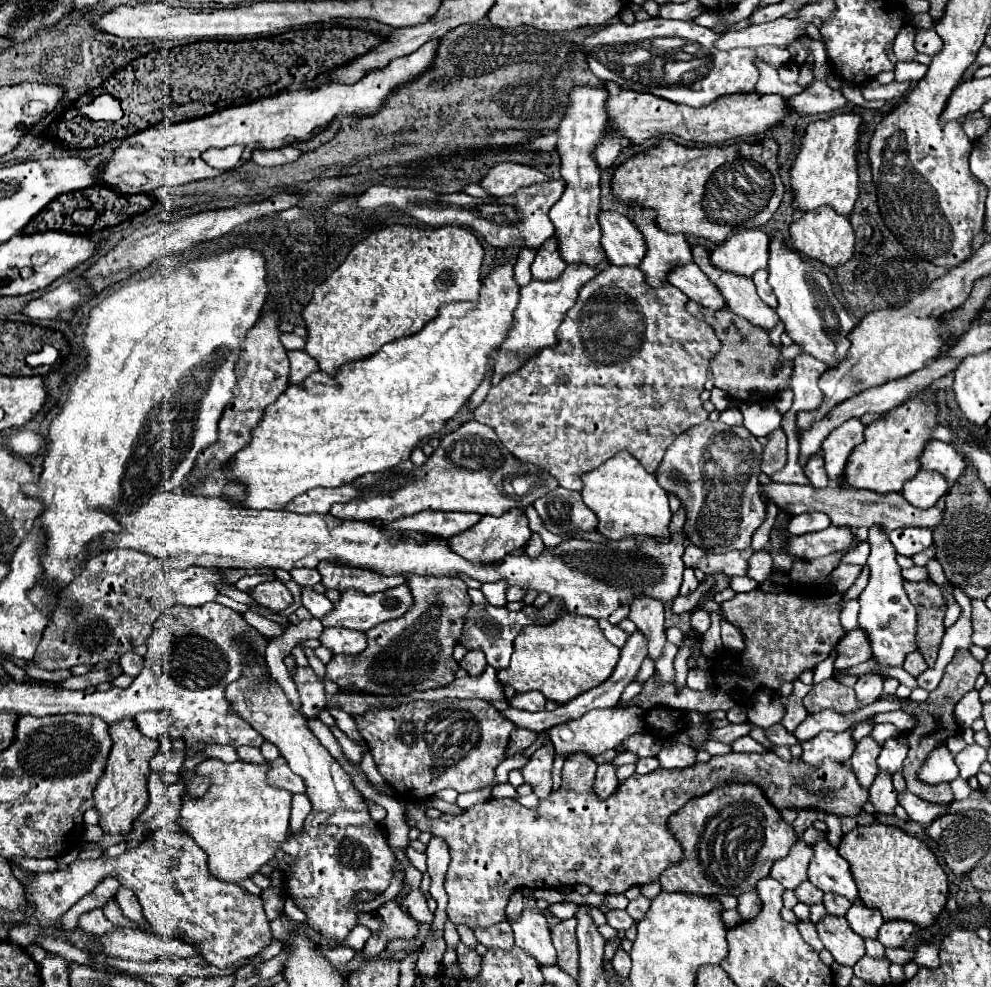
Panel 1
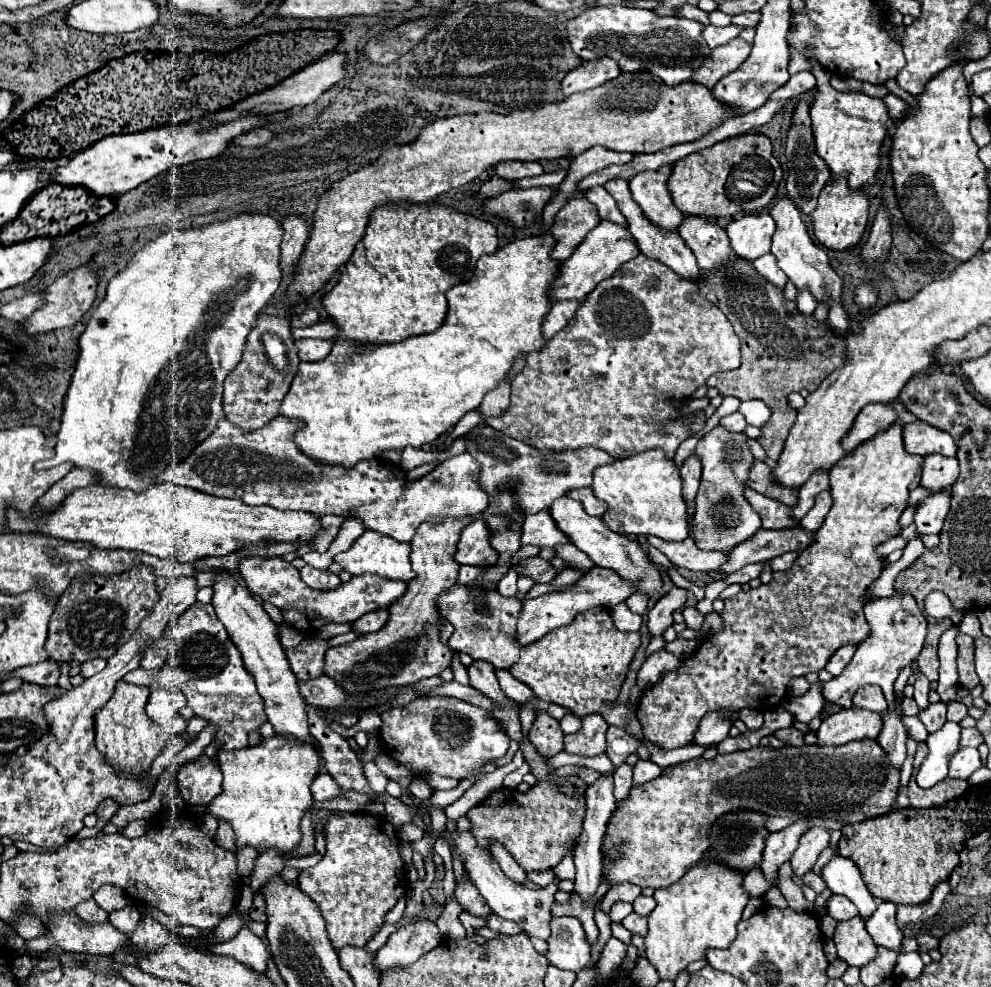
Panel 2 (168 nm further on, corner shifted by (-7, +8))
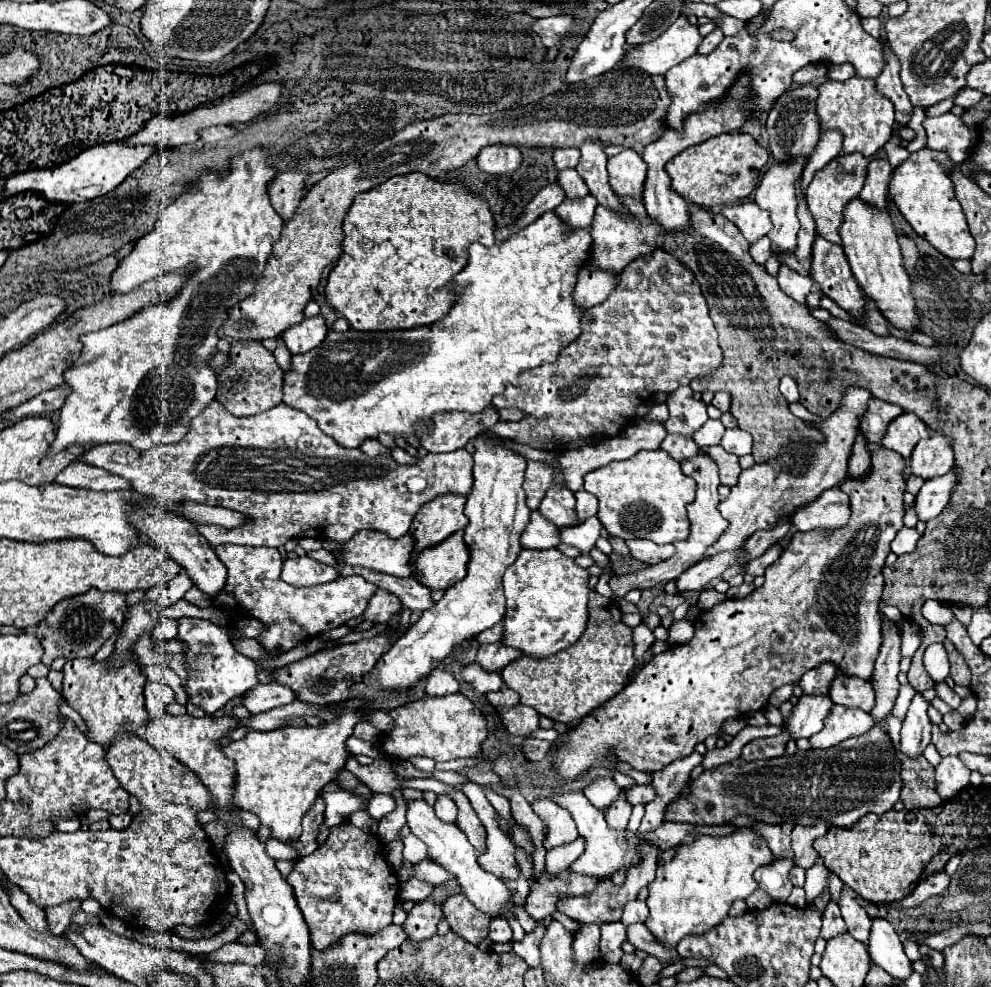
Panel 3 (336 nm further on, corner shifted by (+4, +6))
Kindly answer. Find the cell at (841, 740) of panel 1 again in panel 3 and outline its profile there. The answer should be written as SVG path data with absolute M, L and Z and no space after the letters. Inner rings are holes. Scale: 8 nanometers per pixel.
M834 706L824 722L824 728L810 738L810 744L812 748L830 748L846 738L866 734L872 726L874 722L868 712L862 712L860 708Z

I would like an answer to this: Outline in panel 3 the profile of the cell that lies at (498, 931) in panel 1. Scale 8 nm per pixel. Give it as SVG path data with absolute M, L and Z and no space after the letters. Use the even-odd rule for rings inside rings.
M494 918L490 922L490 932L488 932L488 938L492 942L510 942L512 940L512 928L508 924L506 918Z

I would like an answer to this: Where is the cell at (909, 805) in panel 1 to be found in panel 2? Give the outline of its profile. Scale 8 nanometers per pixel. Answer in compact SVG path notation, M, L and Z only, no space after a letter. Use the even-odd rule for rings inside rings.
M906 757L901 770L900 770L900 787L905 790L907 788L907 784L909 784L912 778L913 772L913 758Z

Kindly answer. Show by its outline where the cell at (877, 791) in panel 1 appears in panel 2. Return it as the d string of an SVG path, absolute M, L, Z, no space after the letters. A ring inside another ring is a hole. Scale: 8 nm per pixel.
M895 692L895 710L887 710L883 714L883 728L881 734L877 736L877 742L883 746L883 750L889 754L889 762L893 762L893 766L901 768L905 756L907 756L907 730L901 722L903 718L903 710L901 710L901 700L905 698L903 692Z

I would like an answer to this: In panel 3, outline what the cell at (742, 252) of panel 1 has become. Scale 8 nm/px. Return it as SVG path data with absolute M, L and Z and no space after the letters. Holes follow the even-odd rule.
M744 202L736 206L722 206L722 216L726 216L732 224L738 226L742 236L748 240L748 244L754 244L760 236L766 236L772 230L772 222L768 218L768 212L762 212L758 204Z

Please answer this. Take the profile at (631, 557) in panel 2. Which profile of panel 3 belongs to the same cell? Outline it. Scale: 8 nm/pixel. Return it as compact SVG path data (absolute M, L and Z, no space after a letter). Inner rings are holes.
M552 488L550 492L546 492L544 500L540 502L538 512L552 522L558 528L564 526L574 526L578 524L578 516L576 516L576 498L570 490L566 488Z

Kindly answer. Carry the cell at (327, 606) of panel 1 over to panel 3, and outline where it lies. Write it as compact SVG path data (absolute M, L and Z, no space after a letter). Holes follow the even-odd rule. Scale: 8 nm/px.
M310 556L286 560L282 566L282 580L290 586L316 586L332 582L338 578L338 570L322 562L312 560Z

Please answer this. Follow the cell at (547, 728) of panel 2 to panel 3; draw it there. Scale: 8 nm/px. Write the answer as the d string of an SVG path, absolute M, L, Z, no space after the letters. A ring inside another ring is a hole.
M518 704L516 708L500 708L500 716L512 736L526 738L534 730L540 730L540 722L538 722L540 714L534 712L534 708L528 708L522 704Z

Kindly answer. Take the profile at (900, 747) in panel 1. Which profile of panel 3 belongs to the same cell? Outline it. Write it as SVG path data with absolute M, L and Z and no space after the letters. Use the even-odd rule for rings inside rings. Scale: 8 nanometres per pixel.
M826 692L822 696L804 694L800 698L800 702L794 706L794 712L788 718L788 722L784 724L784 728L792 734L794 740L810 738L812 734L816 734L824 728L824 720L830 714L832 706L834 704L830 702L830 692Z

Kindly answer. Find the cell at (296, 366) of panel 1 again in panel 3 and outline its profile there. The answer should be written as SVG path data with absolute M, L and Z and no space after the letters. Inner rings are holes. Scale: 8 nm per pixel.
M322 316L304 318L300 324L290 326L286 330L282 334L282 340L292 354L304 354L304 352L310 352L312 348L316 348L326 338L326 332L328 332L328 328L326 328Z

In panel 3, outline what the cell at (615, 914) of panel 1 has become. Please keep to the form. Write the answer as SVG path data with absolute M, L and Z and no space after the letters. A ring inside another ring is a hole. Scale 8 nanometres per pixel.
M630 924L626 926L626 940L638 948L638 950L644 950L652 956L656 956L660 962L668 962L668 960L678 960L678 952L668 952L668 948L664 948L662 944L658 944L654 940L654 936L650 936L650 932L644 928L644 924Z

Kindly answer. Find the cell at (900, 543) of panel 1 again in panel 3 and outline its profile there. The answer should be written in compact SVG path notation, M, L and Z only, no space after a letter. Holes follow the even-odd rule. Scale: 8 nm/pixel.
M956 468L950 470L944 476L936 476L924 482L924 486L920 488L920 492L916 494L916 502L914 502L914 510L918 520L928 522L932 518L936 518L944 506L950 500L950 492L956 484Z

